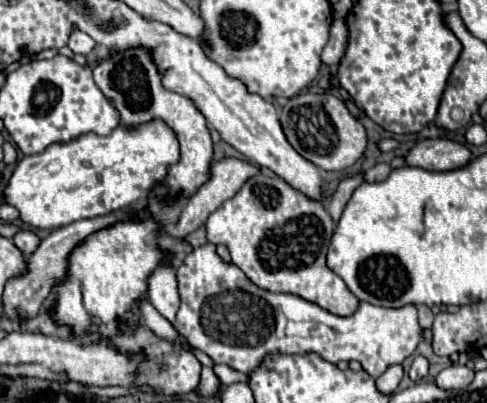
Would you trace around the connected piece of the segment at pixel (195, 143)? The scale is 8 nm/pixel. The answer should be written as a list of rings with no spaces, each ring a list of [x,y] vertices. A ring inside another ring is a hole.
[[[127,48],[107,54],[93,66],[93,78],[103,96],[115,104],[115,110],[119,112],[121,124],[125,128],[135,128],[151,120],[163,120],[175,132],[181,148],[181,158],[169,168],[161,186],[167,190],[167,200],[193,196],[209,180],[213,162],[213,140],[209,126],[199,108],[195,108],[193,100],[163,88],[163,74],[151,60],[151,52],[147,52],[147,48]]]

